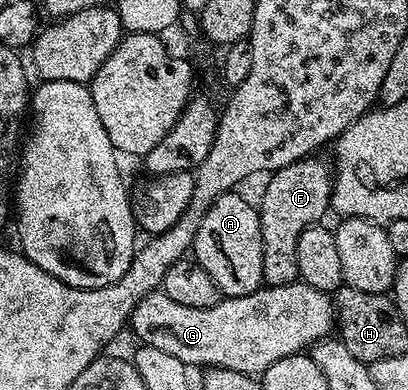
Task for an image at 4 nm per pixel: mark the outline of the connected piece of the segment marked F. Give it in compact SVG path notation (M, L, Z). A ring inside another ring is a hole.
M305 158L303 160L295 160L290 166L286 166L285 168L279 168L278 171L271 173L271 175L267 177L268 185L265 186L264 193L261 194L260 200L258 199L258 211L260 213L260 225L262 226L262 242L264 243L264 253L262 254L262 270L264 271L264 284L265 285L271 286L273 284L291 284L293 283L293 281L297 279L298 277L298 234L302 234L302 230L306 230L307 228L311 226L311 224L321 223L321 221L325 219L323 216L326 214L329 215L330 205L332 203L332 189L334 187L334 168L333 168L333 165L329 163L329 161L327 164L327 162L324 160L316 160L316 159L320 159L320 158Z

